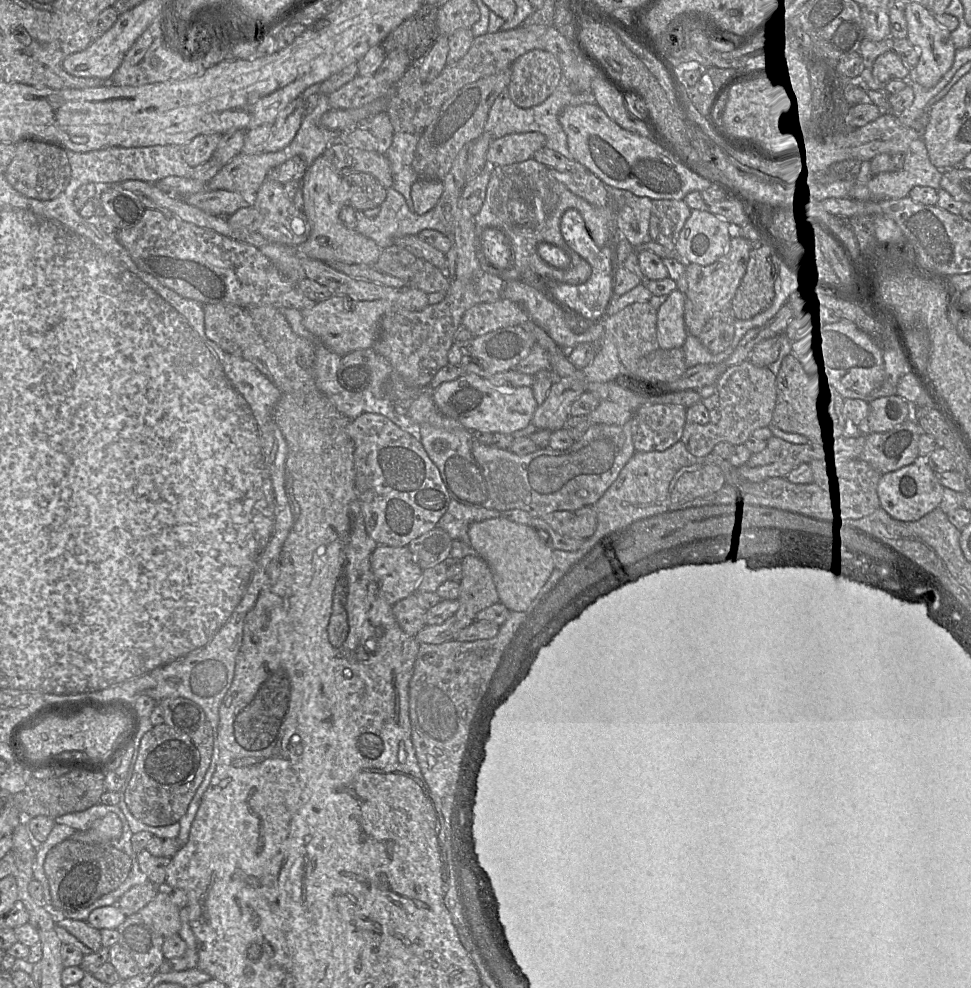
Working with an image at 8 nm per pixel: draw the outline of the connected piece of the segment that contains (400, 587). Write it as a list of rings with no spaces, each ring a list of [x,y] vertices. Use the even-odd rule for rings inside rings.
[[[378,544],[370,562],[379,588],[390,605],[416,592],[423,570],[407,546]]]

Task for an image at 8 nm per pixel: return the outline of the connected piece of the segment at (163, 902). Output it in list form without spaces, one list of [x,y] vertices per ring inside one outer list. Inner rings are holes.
[[[164,892],[158,893],[139,913],[164,938],[177,934],[181,928],[180,909]]]

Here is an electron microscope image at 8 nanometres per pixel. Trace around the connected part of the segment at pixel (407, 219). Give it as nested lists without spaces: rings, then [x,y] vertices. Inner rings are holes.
[[[393,187],[387,188],[386,199],[381,205],[381,211],[375,218],[368,218],[364,211],[356,210],[357,231],[376,242],[376,244],[383,250],[393,245],[394,240],[407,235],[418,235],[425,229],[438,230],[447,235],[448,227],[442,222],[441,207],[436,206],[424,215],[418,215],[412,212],[405,198]]]

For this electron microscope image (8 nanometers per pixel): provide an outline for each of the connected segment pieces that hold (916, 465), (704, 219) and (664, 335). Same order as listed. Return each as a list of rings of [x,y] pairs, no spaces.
[[[916,459],[912,464],[896,471],[881,474],[877,493],[880,506],[890,516],[902,521],[916,521],[939,507],[944,487],[936,477],[936,472],[925,459]]]
[[[691,210],[676,241],[675,251],[684,263],[708,266],[727,250],[732,226],[704,210]]]
[[[674,290],[657,310],[657,341],[660,349],[682,348],[688,335],[684,323],[685,294]]]

